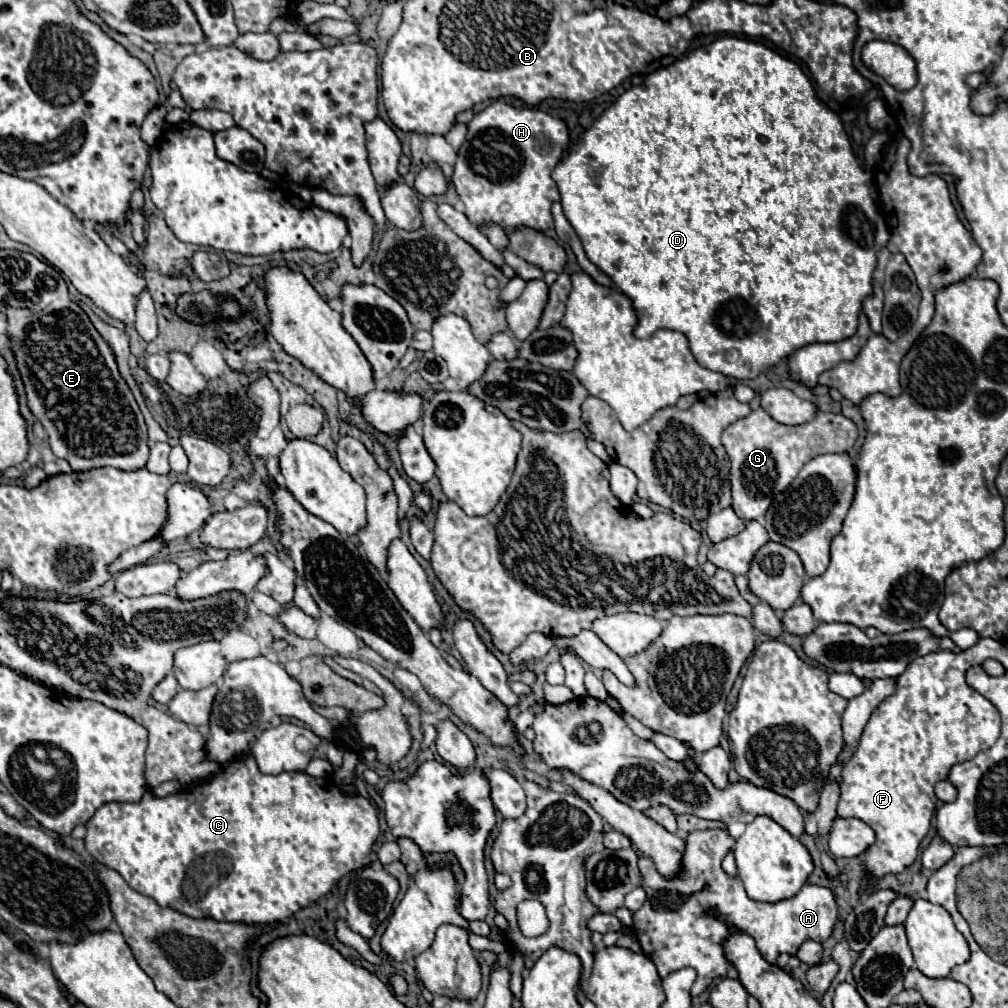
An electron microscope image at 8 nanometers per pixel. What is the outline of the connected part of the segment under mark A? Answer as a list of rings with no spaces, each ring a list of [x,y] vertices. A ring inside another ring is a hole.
[[[707,828],[707,830],[689,832],[687,838],[685,838],[685,852],[683,852],[683,858],[681,858],[681,874],[677,874],[675,878],[669,878],[669,880],[663,878],[657,872],[657,868],[655,868],[655,864],[649,856],[639,858],[639,870],[643,874],[643,884],[641,886],[647,892],[647,900],[637,912],[633,912],[633,932],[635,932],[635,936],[641,944],[643,954],[653,960],[653,964],[657,966],[661,978],[665,978],[667,974],[677,972],[685,966],[691,966],[691,968],[697,970],[697,980],[691,986],[691,996],[699,996],[715,978],[727,976],[727,956],[725,956],[723,944],[725,944],[727,934],[731,932],[731,928],[753,936],[761,956],[769,964],[775,964],[777,954],[781,954],[781,952],[795,954],[797,948],[805,940],[825,942],[831,936],[833,926],[837,922],[837,904],[835,904],[833,892],[829,888],[823,888],[823,886],[805,884],[799,890],[799,894],[795,894],[793,898],[781,900],[777,904],[751,900],[747,896],[741,880],[727,876],[721,868],[723,856],[727,856],[731,852],[733,844],[735,844],[735,838],[731,838],[729,832],[723,830],[723,828]],[[711,908],[715,908],[720,917],[709,916],[706,912]]]

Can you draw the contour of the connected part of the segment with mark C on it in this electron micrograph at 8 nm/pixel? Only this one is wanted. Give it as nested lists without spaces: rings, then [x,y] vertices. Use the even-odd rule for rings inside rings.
[[[251,756],[243,758],[221,766],[211,782],[197,784],[197,788],[181,790],[165,798],[157,798],[147,790],[139,802],[107,802],[97,808],[93,818],[85,824],[87,834],[83,842],[87,852],[97,862],[117,870],[139,894],[153,898],[161,906],[173,908],[191,918],[213,918],[241,924],[267,924],[291,918],[297,910],[311,906],[325,896],[347,872],[375,862],[371,846],[379,836],[379,818],[371,800],[359,794],[345,794],[333,782],[323,784],[307,772],[267,776],[259,772]],[[207,852],[229,854],[229,874],[225,874],[205,898],[197,900],[195,906],[183,896],[181,884],[185,870],[195,856]]]

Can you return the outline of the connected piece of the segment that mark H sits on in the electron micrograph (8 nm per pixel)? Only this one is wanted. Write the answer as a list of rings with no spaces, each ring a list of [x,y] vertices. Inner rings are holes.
[[[493,102],[485,110],[473,116],[473,120],[467,124],[467,138],[459,150],[455,172],[453,172],[453,184],[457,188],[457,194],[461,202],[465,204],[465,216],[485,228],[487,222],[497,222],[505,232],[517,228],[517,226],[529,226],[535,230],[551,230],[553,218],[551,218],[551,204],[559,200],[557,184],[551,178],[553,168],[557,166],[565,144],[569,142],[569,132],[563,120],[553,118],[537,108],[513,108],[505,102]]]

